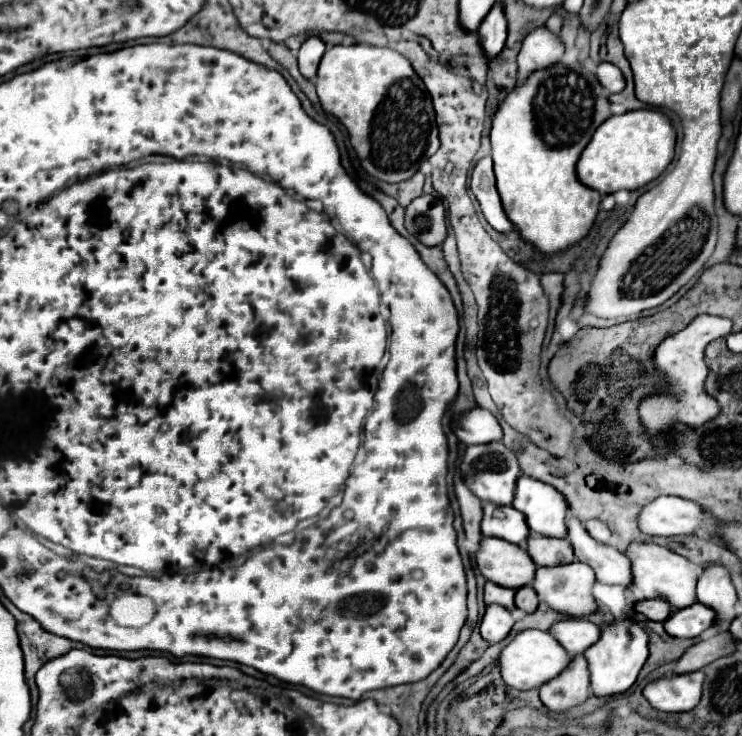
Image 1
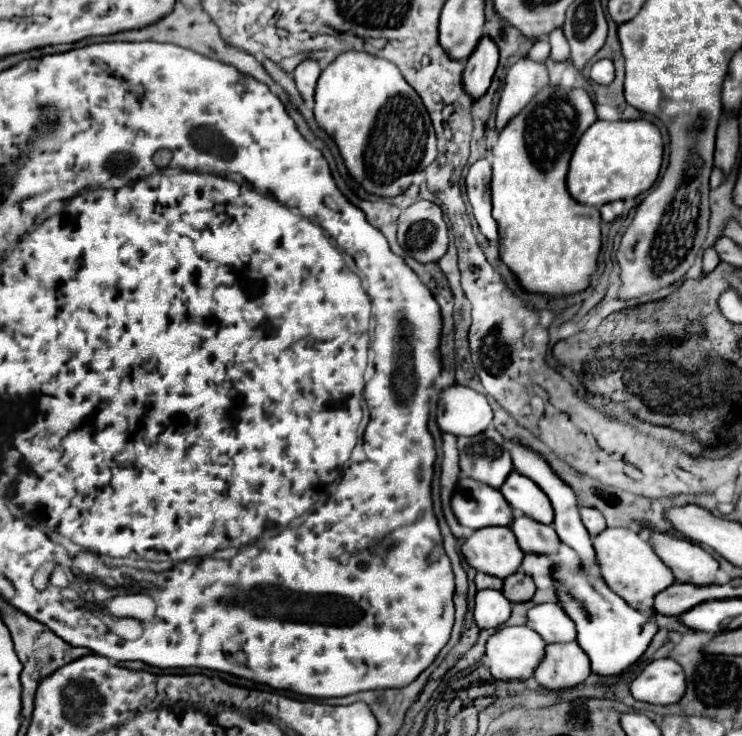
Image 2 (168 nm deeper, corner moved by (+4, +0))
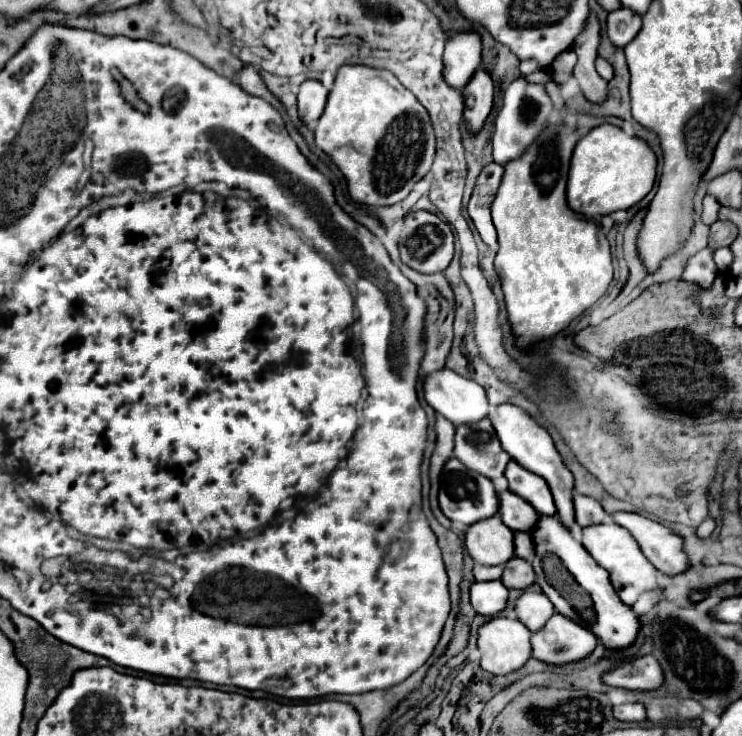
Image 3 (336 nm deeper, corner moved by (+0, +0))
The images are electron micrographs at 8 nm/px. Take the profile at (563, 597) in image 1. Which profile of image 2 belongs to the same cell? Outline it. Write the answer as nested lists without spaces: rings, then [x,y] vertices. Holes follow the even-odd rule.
[[[526,554],[520,570],[526,572],[528,576],[532,576],[532,578],[536,578],[536,576],[548,576],[548,578],[552,578],[552,574],[554,574],[554,562],[548,556]]]

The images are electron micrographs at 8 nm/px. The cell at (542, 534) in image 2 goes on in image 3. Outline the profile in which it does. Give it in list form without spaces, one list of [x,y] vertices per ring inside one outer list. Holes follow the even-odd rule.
[[[504,490],[498,492],[500,504],[498,504],[498,516],[502,518],[502,522],[510,528],[510,530],[522,530],[522,532],[530,532],[536,524],[536,510],[522,500],[518,494]]]

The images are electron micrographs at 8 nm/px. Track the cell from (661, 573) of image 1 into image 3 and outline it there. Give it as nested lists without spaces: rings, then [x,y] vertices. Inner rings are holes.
[[[614,522],[588,526],[582,530],[582,544],[594,556],[594,560],[604,570],[608,570],[610,582],[624,604],[632,606],[636,602],[638,594],[642,594],[644,590],[656,588],[656,572],[658,570],[646,560],[646,556],[640,552],[636,540],[630,536],[630,532],[626,532],[626,528],[620,528]]]

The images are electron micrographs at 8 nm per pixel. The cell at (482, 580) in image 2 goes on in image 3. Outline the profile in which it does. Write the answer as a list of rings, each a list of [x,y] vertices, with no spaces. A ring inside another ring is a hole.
[[[474,564],[474,578],[478,582],[484,582],[484,580],[498,580],[502,576],[502,566],[480,566],[480,564]]]

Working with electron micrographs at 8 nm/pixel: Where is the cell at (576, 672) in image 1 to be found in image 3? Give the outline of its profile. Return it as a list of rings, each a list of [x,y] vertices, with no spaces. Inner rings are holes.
[[[554,614],[544,628],[532,634],[530,642],[534,658],[550,664],[566,664],[588,656],[596,646],[596,636],[568,616]]]

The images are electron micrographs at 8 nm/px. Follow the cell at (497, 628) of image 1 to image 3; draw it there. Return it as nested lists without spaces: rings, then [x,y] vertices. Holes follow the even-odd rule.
[[[500,580],[490,582],[474,582],[470,586],[470,604],[482,616],[496,616],[504,610],[508,600],[508,590]]]

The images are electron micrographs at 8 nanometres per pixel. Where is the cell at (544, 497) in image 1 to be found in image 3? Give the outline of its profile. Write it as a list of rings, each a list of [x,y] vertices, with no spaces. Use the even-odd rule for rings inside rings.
[[[510,460],[510,464],[506,466],[506,478],[508,478],[510,490],[516,492],[518,496],[522,496],[526,502],[530,502],[538,514],[546,514],[546,516],[556,514],[556,506],[554,506],[550,488],[548,488],[546,480],[542,480],[542,476],[538,476],[534,472],[522,468],[518,462]]]

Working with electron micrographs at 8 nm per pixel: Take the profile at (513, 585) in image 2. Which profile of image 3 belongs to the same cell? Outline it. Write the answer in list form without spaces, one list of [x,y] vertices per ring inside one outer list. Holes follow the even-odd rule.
[[[514,556],[512,560],[508,560],[504,564],[504,572],[502,572],[502,584],[506,588],[518,588],[524,590],[534,582],[534,570],[530,566],[530,562]]]

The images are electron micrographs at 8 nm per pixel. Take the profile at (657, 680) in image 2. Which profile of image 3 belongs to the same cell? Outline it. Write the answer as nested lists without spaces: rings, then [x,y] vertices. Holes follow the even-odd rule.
[[[648,654],[604,672],[602,682],[628,690],[656,690],[664,678],[658,660]]]

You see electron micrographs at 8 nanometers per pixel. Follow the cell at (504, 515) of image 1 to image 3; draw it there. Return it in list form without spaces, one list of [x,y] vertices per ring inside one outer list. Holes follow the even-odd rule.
[[[450,458],[442,472],[440,472],[440,492],[438,492],[438,504],[440,504],[440,510],[452,520],[452,522],[462,522],[466,526],[478,522],[478,520],[484,520],[484,518],[490,518],[498,512],[498,494],[496,494],[496,488],[494,484],[486,478],[486,476],[480,476],[478,472],[474,470],[468,470],[458,458]]]

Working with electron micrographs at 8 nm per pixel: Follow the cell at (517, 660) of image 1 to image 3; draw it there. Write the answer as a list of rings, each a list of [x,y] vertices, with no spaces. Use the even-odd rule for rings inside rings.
[[[504,616],[492,618],[478,628],[478,648],[484,648],[480,666],[496,676],[524,666],[532,654],[532,632],[518,620]]]

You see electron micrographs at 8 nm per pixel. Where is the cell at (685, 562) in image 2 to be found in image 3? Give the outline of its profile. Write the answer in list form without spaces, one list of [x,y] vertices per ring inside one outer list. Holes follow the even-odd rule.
[[[614,512],[610,518],[634,536],[642,554],[660,572],[680,574],[688,568],[688,558],[682,552],[682,538],[672,534],[664,524],[632,512]]]

